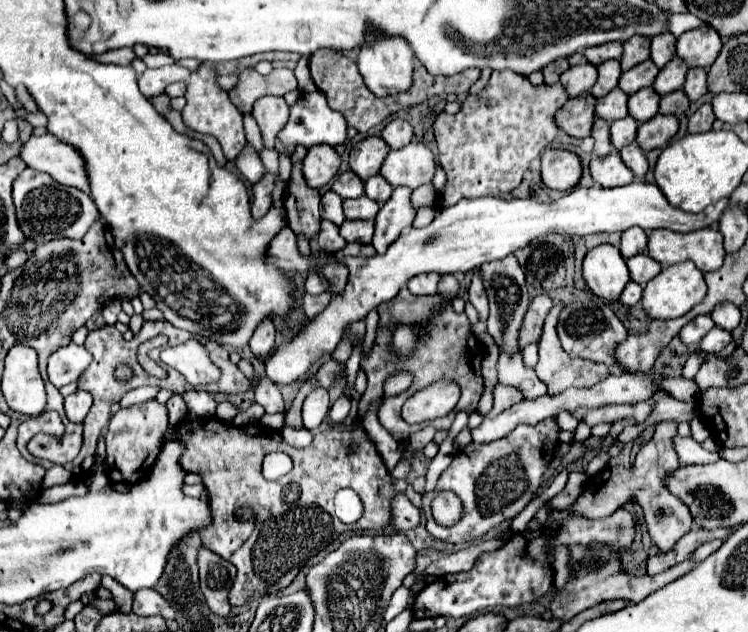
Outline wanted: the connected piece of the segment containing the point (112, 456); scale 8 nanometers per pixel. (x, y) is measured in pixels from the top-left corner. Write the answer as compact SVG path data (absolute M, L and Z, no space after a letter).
M149 400L145 404L137 404L131 408L121 408L111 420L105 436L107 444L107 468L111 482L139 482L153 466L163 440L165 432L169 428L167 420L167 406L159 404L155 400Z

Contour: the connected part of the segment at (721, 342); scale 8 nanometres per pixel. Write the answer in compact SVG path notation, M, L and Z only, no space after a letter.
M715 326L715 328L709 330L709 332L703 336L703 340L697 344L697 350L707 352L707 354L719 352L721 348L725 348L725 346L729 344L729 340L731 340L731 332L725 332L725 330L721 330L721 328Z

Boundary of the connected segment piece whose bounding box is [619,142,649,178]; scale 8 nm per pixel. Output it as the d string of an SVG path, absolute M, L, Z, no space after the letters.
M635 142L629 144L629 146L625 146L625 150L619 150L619 156L625 162L625 166L629 170L633 170L633 174L637 178L643 178L645 176L649 164L647 164L647 158L645 158L645 152Z

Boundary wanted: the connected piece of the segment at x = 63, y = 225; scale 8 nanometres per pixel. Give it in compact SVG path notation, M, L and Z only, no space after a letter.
M29 168L23 170L13 182L13 204L21 232L25 238L35 240L37 244L45 244L55 238L81 238L89 230L91 222L99 218L97 206L93 206L93 200L83 196L81 190L61 186L49 178L49 174L41 174Z

